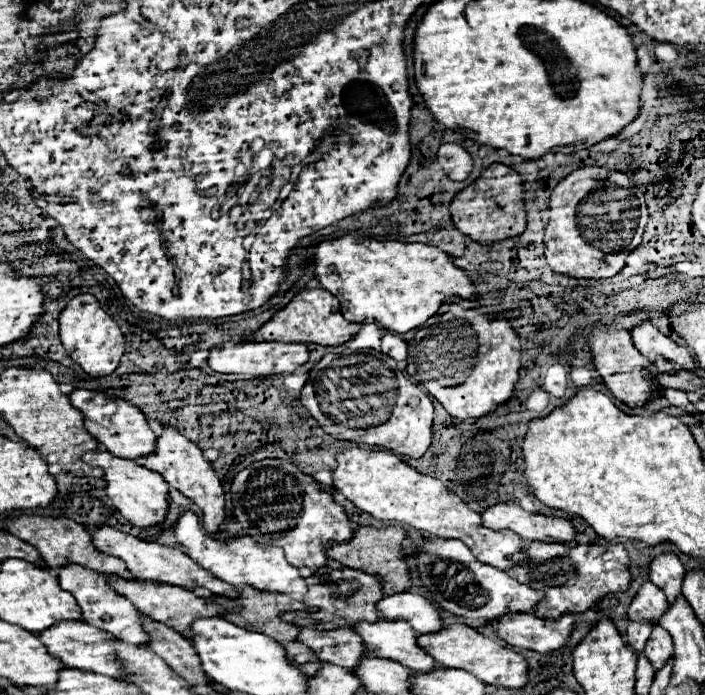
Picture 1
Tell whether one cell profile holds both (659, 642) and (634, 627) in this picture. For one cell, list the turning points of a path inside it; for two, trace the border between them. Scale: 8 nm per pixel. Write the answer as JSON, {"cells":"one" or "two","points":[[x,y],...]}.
{"cells":"two","points":[[644,653],[647,642],[649,641],[649,638],[652,634],[653,625]]}

